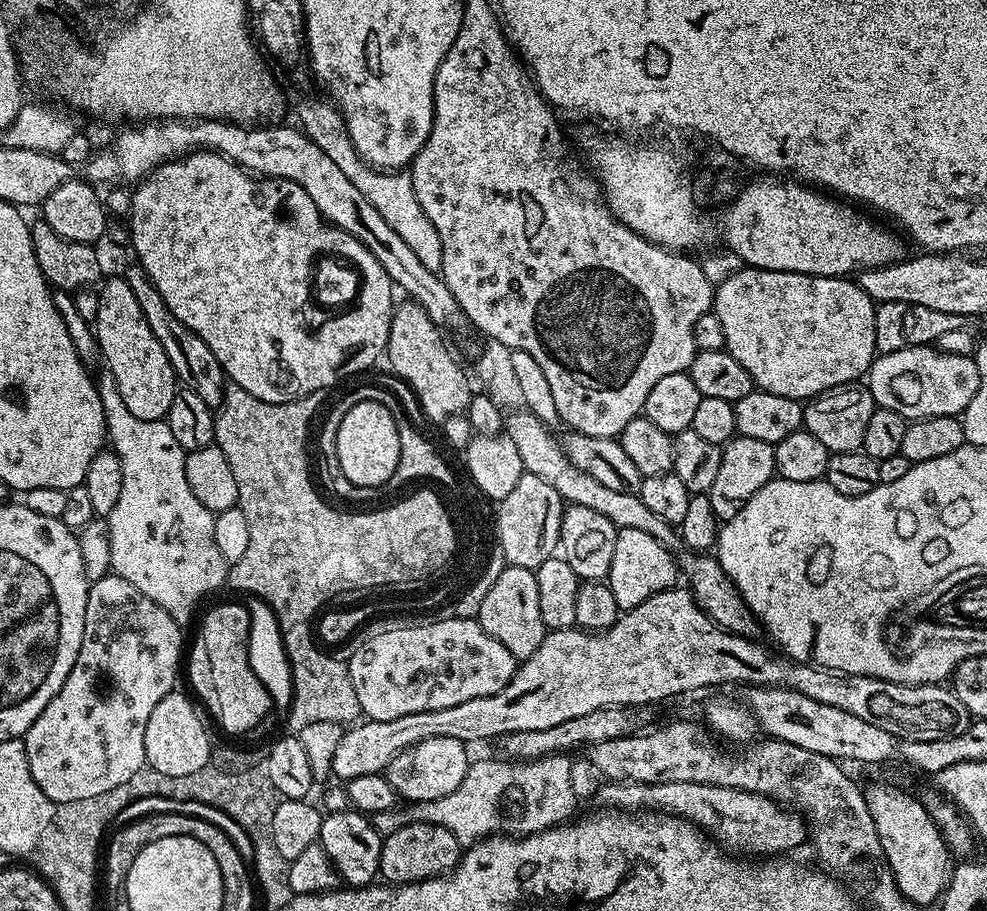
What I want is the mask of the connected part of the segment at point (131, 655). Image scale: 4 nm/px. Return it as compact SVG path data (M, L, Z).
M115 574L107 575L100 576L97 580L95 577L88 585L82 646L78 650L78 658L74 662L66 682L58 690L58 694L54 694L54 698L50 698L46 710L42 710L42 714L38 714L38 718L30 726L28 733L22 738L24 749L26 750L26 758L30 762L30 774L36 775L40 784L43 784L45 792L59 800L96 795L96 792L103 792L104 789L112 788L113 784L118 784L122 780L127 780L128 776L131 776L133 769L140 764L140 760L144 757L146 722L150 722L150 714L154 714L154 706L158 706L158 702L162 702L162 698L166 698L166 694L177 687L176 675L179 672L181 675L182 672L182 652L180 656L181 625L177 624L169 612L162 610L162 606L158 606L150 598L146 598L146 594L142 594L142 590L130 586L130 582L126 582L126 578Z

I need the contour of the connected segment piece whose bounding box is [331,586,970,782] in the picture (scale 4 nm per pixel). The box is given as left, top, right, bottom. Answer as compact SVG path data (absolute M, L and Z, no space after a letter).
M687 587L667 588L654 594L654 598L646 598L646 602L621 611L614 626L603 632L590 632L578 627L549 631L542 646L538 646L532 657L517 667L508 685L498 690L498 694L490 694L486 698L470 698L470 702L446 706L442 710L418 710L418 714L402 714L402 718L365 719L364 724L353 723L345 731L342 742L338 742L338 750L332 759L331 775L340 779L337 781L347 782L362 778L362 774L383 773L398 753L418 742L424 742L426 738L458 738L471 742L492 740L495 736L503 738L512 732L550 730L550 726L559 726L561 722L570 722L570 718L582 718L582 714L590 714L590 710L656 704L659 700L668 700L683 692L696 692L699 688L712 688L715 684L789 688L798 694L806 694L806 698L814 698L814 702L838 706L838 710L846 710L846 714L858 714L858 718L866 722L872 720L882 726L882 730L894 734L900 740L934 742L934 738L950 738L954 734L962 734L970 723L966 706L958 702L951 687L940 684L891 684L888 680L879 680L873 676L846 676L843 672L822 668L811 662L771 656L756 642L755 639L736 636L733 632L718 627L701 610Z

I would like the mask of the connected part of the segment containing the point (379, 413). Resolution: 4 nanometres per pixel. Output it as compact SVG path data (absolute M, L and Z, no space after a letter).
M376 401L358 402L342 418L336 438L336 462L339 475L344 475L349 485L383 489L394 474L399 457L398 426L394 426L386 406Z

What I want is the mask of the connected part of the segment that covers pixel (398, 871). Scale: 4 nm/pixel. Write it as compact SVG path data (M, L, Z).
M419 820L394 830L394 834L383 837L383 842L384 845L380 851L380 876L393 886L413 884L445 875L459 864L462 855L462 846L458 842L458 838L454 838L454 834L450 834L450 830L446 830L446 826L438 826L425 820Z

